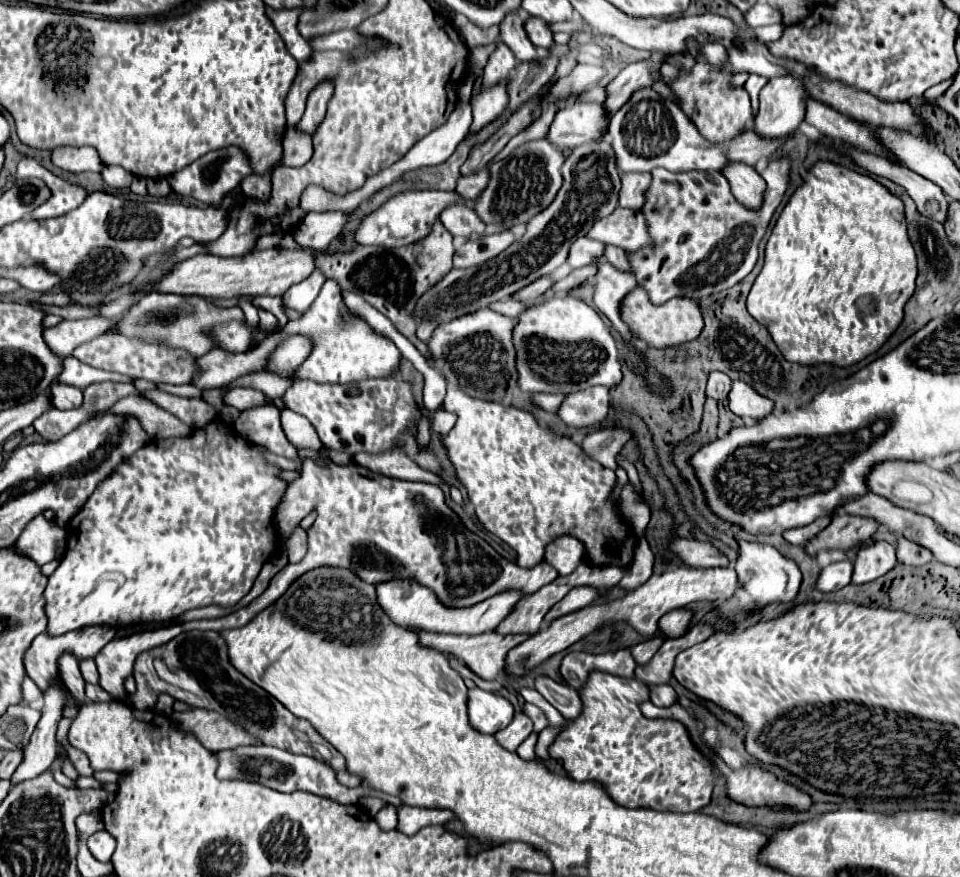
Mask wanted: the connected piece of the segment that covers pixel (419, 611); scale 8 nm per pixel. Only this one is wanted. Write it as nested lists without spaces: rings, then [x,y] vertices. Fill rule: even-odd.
[[[392,580],[376,584],[376,590],[380,606],[392,618],[394,624],[416,626],[428,632],[442,632],[442,634],[480,634],[494,630],[512,612],[514,604],[522,598],[520,592],[502,592],[470,608],[446,608],[444,604],[438,602],[436,594],[432,594],[430,588],[424,588],[412,580]]]

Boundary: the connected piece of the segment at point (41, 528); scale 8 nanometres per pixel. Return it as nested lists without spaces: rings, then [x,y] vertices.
[[[36,516],[20,534],[14,548],[16,552],[24,552],[30,560],[34,560],[38,566],[44,566],[46,562],[54,560],[58,542],[66,540],[66,532],[54,524],[52,520],[46,520],[44,516]]]

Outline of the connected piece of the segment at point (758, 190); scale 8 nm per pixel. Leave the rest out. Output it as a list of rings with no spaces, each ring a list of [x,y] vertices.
[[[730,164],[722,170],[722,174],[728,178],[732,194],[740,204],[744,204],[750,210],[760,210],[764,200],[766,182],[764,178],[748,164]]]

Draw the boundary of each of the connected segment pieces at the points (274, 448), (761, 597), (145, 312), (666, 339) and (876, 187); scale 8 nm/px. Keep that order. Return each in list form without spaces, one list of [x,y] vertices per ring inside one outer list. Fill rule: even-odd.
[[[260,406],[244,410],[232,428],[236,428],[236,434],[244,436],[244,440],[260,444],[268,448],[272,454],[300,462],[294,444],[290,444],[280,426],[280,410],[276,406]]]
[[[738,540],[740,552],[736,560],[736,572],[740,588],[750,594],[750,598],[758,604],[774,604],[774,602],[790,602],[798,594],[798,566],[782,556],[774,546],[760,542]]]
[[[156,294],[144,296],[138,304],[134,304],[128,314],[120,320],[118,330],[126,336],[142,336],[146,340],[162,338],[166,344],[184,348],[190,354],[204,356],[206,352],[214,350],[214,342],[208,340],[208,336],[202,332],[206,326],[212,326],[216,322],[228,322],[228,320],[242,320],[242,308],[216,308],[212,300],[204,300],[200,296],[176,296],[176,294]]]
[[[636,288],[634,292],[630,292],[624,298],[620,310],[622,310],[624,322],[632,328],[632,332],[640,340],[648,342],[652,348],[668,348],[668,346],[692,342],[696,340],[696,336],[700,336],[704,328],[704,318],[702,318],[698,302],[684,300],[684,298],[672,298],[664,304],[652,304],[648,292],[644,292],[642,288]]]
[[[818,162],[808,172],[806,182],[792,194],[792,198],[788,200],[786,208],[782,210],[782,214],[780,214],[774,230],[772,230],[772,236],[766,244],[764,268],[762,268],[760,276],[756,278],[752,290],[750,290],[750,296],[748,296],[748,312],[756,322],[760,322],[768,328],[774,344],[780,348],[780,352],[786,360],[792,360],[794,364],[804,364],[804,366],[832,364],[838,368],[846,368],[850,364],[864,360],[868,354],[874,354],[888,340],[888,336],[900,326],[900,320],[904,320],[904,304],[912,298],[912,292],[916,290],[916,276],[918,276],[916,254],[914,254],[914,248],[912,248],[908,234],[906,234],[902,200],[892,196],[882,184],[878,184],[868,174],[860,174],[860,172],[854,172],[850,168],[836,166],[832,162]],[[864,296],[870,296],[870,302],[876,304],[876,306],[872,306],[872,312],[862,312],[858,308],[858,300]]]

